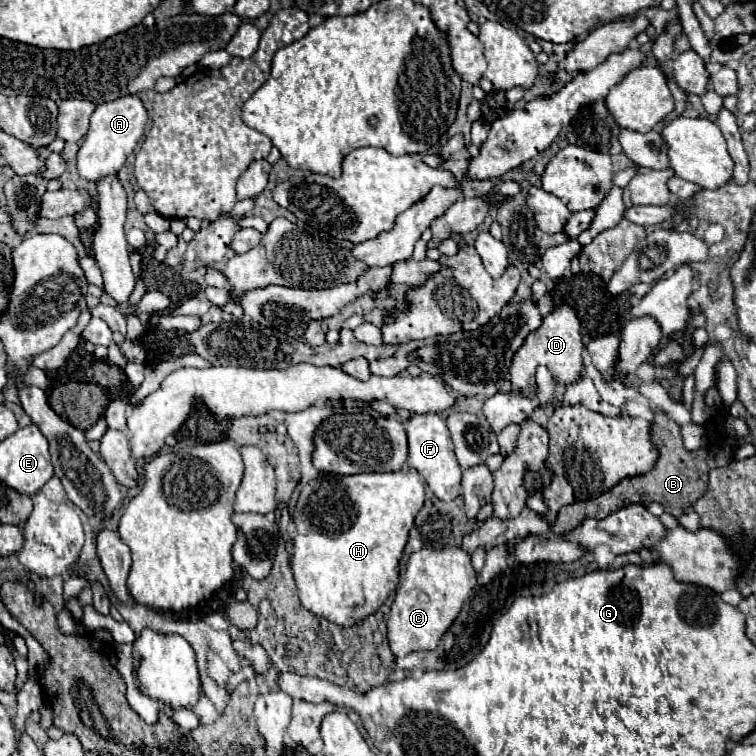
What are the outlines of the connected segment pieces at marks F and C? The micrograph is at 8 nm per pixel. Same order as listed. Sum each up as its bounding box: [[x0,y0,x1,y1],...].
[[407,413,461,503],[387,547,477,657]]

